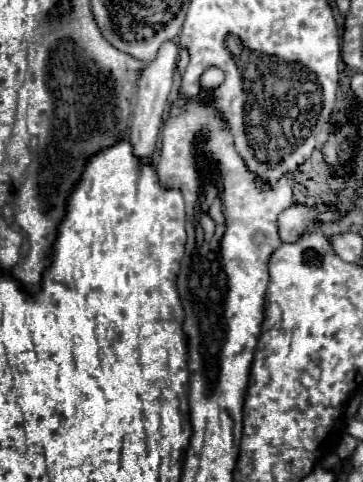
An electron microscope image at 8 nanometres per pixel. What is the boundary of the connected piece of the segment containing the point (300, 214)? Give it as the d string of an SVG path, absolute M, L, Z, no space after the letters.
M291 205L279 215L279 237L285 243L297 241L307 227L309 221L323 219L329 221L335 215L331 213L331 205L317 205L317 207L305 207L305 205Z

